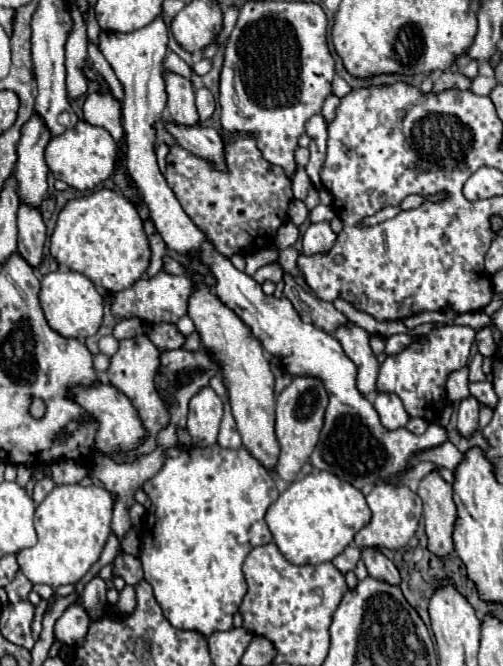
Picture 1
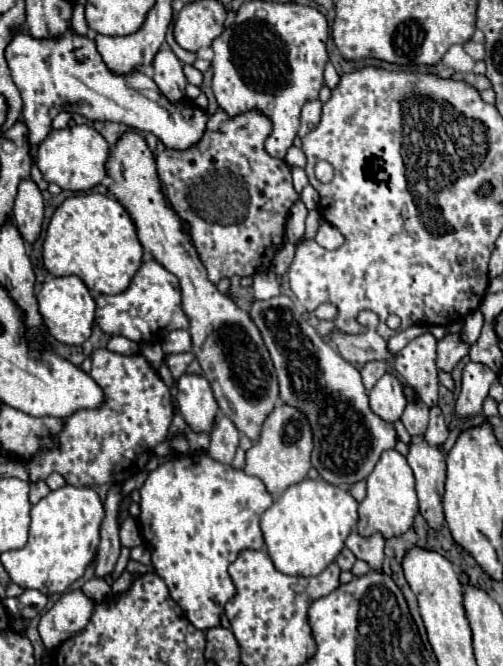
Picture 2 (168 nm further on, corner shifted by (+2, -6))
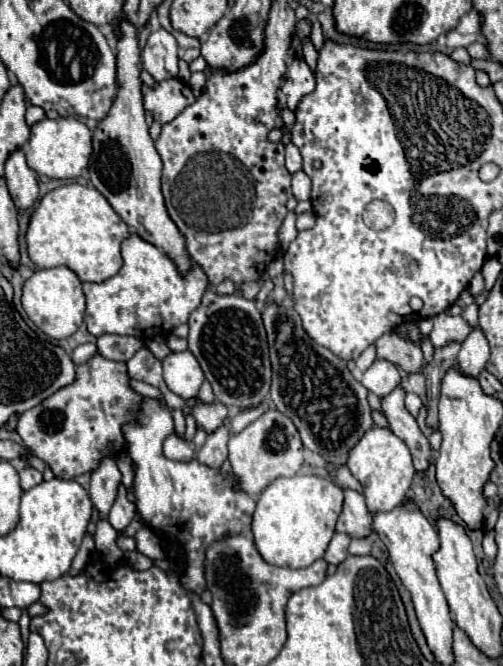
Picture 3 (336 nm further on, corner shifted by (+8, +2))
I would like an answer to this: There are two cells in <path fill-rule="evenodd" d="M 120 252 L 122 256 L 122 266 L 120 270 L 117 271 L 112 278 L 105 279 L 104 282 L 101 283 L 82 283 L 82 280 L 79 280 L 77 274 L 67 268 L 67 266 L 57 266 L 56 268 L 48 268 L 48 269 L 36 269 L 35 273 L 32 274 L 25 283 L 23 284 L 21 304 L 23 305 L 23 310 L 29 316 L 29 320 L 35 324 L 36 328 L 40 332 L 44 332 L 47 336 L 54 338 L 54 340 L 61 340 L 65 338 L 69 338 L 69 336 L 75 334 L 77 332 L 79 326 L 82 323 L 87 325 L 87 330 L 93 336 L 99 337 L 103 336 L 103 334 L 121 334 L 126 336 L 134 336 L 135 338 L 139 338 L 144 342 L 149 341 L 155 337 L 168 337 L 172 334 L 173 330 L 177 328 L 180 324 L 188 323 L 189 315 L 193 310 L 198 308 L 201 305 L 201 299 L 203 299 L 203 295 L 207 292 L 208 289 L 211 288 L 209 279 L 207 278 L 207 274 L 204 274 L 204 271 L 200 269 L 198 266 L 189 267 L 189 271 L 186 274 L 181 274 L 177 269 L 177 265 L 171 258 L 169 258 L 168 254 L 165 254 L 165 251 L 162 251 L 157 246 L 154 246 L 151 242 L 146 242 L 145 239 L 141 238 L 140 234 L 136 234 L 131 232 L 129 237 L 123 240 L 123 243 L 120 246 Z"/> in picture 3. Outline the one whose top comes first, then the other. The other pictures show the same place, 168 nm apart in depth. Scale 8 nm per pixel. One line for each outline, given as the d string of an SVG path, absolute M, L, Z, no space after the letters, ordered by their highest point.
M131 232L120 246L122 266L112 278L101 283L82 283L86 297L86 312L84 323L93 336L103 334L121 334L134 336L144 342L155 337L168 337L180 324L188 323L189 315L201 305L203 295L211 288L207 274L198 266L189 267L186 274L181 274L177 265L165 251L151 242L146 242L140 234Z
M67 266L36 269L35 273L25 280L22 288L21 304L29 320L40 332L54 340L69 338L84 323L86 297L82 290L82 280Z

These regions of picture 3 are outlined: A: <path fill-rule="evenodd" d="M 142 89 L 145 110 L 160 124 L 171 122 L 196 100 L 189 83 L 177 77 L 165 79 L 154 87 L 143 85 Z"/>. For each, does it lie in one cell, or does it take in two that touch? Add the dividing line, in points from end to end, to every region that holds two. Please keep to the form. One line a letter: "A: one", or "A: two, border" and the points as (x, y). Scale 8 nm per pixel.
A: one

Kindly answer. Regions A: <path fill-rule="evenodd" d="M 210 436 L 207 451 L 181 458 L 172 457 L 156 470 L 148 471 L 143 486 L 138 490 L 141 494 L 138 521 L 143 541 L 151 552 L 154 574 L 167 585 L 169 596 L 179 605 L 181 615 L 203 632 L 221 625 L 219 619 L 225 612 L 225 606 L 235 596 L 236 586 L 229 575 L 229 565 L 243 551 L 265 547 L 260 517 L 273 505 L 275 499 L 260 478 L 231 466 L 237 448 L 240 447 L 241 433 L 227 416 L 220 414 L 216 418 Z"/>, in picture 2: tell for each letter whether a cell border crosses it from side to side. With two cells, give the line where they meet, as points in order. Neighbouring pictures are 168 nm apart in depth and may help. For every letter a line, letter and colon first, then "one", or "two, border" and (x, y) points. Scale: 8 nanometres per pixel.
A: two, border (207, 451), (218, 461), (230, 465)

